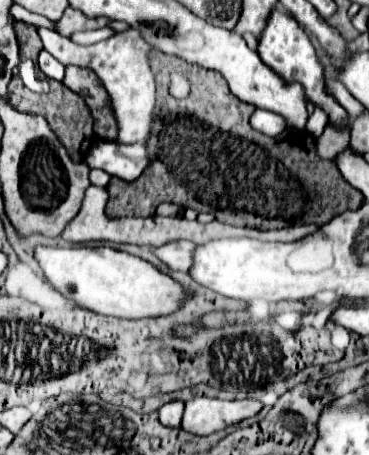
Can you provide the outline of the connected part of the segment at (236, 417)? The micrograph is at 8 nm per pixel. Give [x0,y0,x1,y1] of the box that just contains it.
[182,396,262,434]

